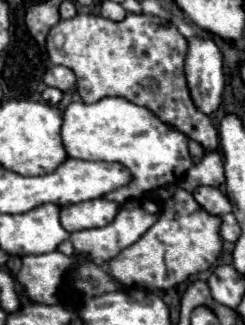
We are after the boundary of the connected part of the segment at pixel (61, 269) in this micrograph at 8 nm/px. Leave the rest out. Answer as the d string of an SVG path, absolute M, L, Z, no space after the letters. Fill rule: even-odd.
M58 250L44 256L24 256L22 270L16 274L16 280L20 282L28 300L40 304L58 304L58 288L70 264L72 258Z

